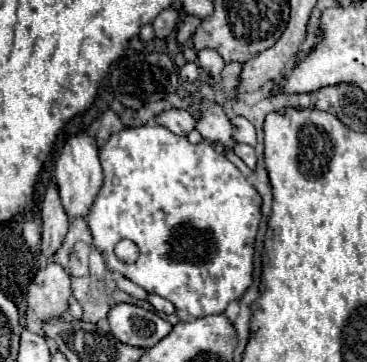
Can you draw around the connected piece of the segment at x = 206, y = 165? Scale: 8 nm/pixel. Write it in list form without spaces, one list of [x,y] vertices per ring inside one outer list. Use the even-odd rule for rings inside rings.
[[[148,122],[140,128],[124,128],[122,132],[112,134],[112,138],[106,142],[106,146],[100,148],[100,162],[102,162],[102,170],[104,170],[104,184],[102,184],[102,188],[100,188],[100,192],[98,192],[90,212],[86,216],[86,222],[88,222],[88,228],[92,232],[94,246],[104,256],[110,270],[120,270],[128,280],[142,286],[148,294],[158,294],[162,298],[168,298],[178,310],[188,310],[194,318],[220,314],[220,312],[226,310],[228,302],[238,300],[246,292],[246,288],[252,284],[252,254],[254,254],[254,238],[256,238],[258,224],[260,224],[262,198],[254,190],[254,186],[244,178],[244,174],[240,174],[240,170],[226,156],[216,154],[214,148],[208,142],[192,144],[192,142],[188,142],[186,136],[176,136],[170,130],[166,130],[164,126]],[[122,238],[128,238],[128,240],[136,242],[136,246],[140,248],[140,258],[134,264],[120,262],[114,254],[114,246]]]

